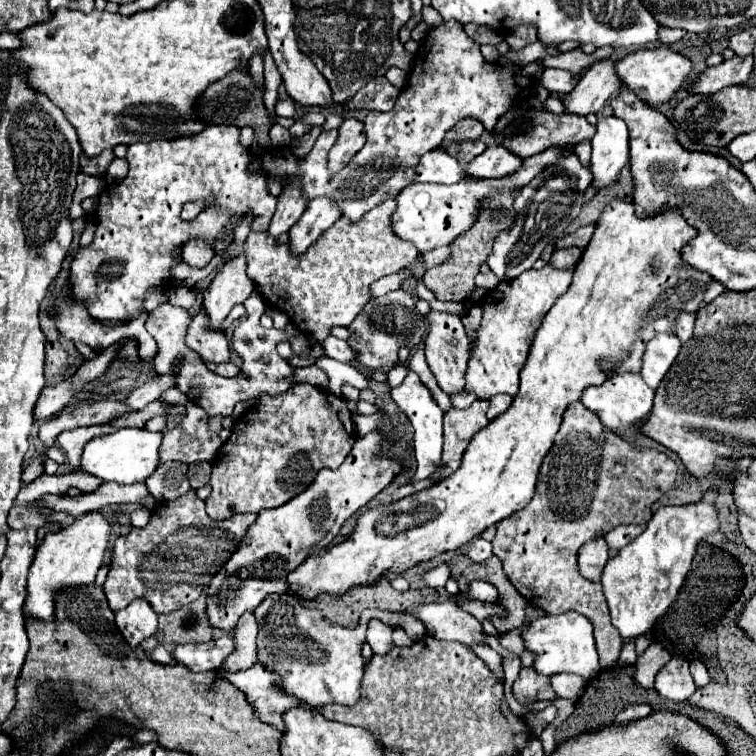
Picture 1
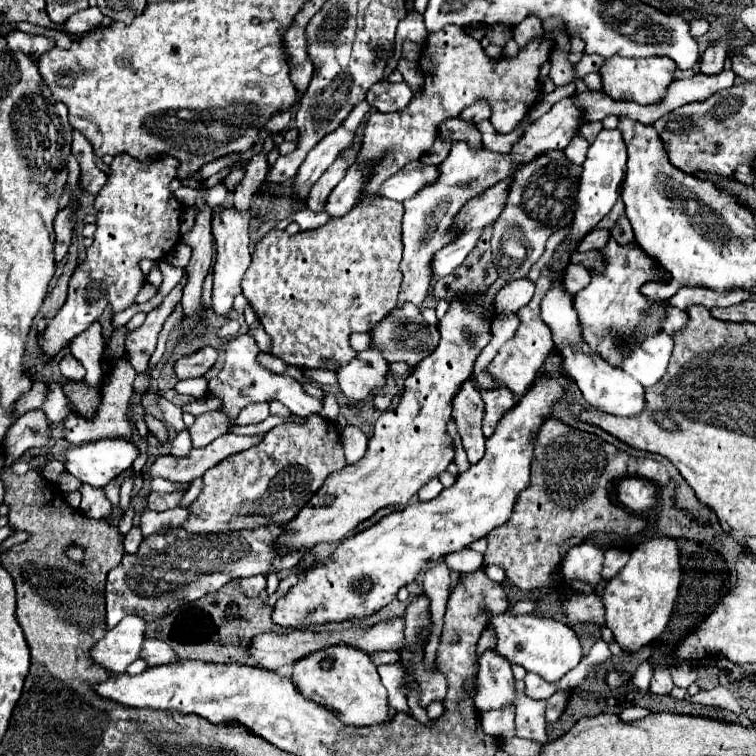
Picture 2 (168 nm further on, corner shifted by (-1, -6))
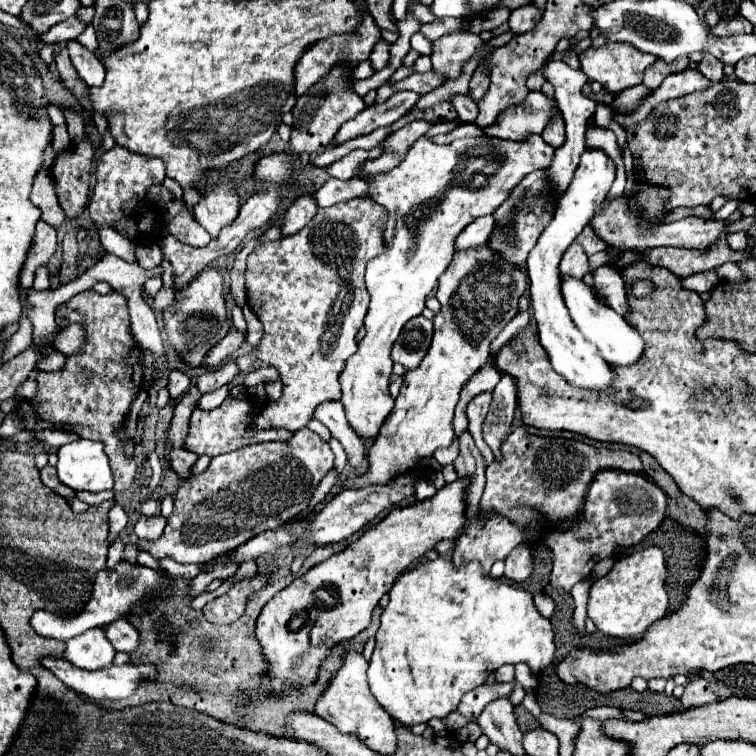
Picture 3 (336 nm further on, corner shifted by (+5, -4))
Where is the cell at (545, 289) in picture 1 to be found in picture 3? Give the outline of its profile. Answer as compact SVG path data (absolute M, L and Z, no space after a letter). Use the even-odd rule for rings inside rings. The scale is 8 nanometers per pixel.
M573 243L563 257L563 275L565 277L575 277L575 279L583 279L589 273L589 261L585 251L581 249L581 245Z

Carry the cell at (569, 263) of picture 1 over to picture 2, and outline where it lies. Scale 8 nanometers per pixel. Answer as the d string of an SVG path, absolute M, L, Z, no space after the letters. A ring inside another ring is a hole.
M589 251L589 253L573 253L571 257L573 263L579 263L579 265L585 265L587 269L605 269L605 263L599 259L599 253L597 251Z

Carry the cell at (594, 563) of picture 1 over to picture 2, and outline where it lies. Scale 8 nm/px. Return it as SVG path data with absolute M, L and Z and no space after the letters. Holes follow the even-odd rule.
M589 543L571 547L561 563L565 579L583 579L585 583L591 583L595 587L603 579L601 577L603 555L605 553L599 547Z

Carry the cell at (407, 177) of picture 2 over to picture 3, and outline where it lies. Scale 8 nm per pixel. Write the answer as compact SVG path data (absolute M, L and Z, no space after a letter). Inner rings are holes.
M329 179L315 193L319 207L331 207L339 201L347 201L347 199L355 199L355 197L369 197L369 183L365 179L355 179L355 181Z

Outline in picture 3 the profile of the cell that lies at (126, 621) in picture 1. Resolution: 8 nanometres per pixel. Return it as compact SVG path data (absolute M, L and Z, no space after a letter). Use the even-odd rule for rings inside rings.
M89 629L89 633L77 635L67 641L65 659L81 669L103 669L109 667L117 651L105 637L105 629Z

